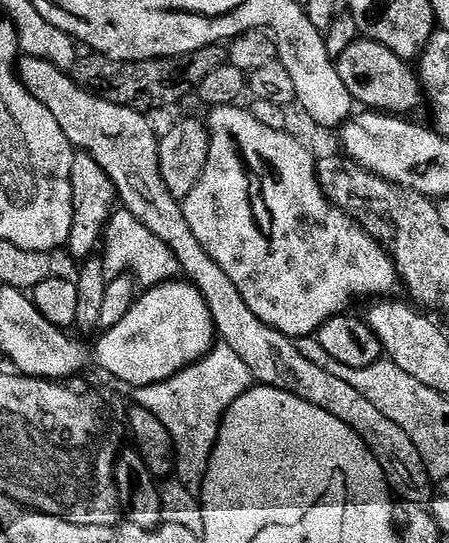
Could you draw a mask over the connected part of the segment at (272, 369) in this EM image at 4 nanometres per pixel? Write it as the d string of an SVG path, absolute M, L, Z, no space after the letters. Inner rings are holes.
M20 57L17 62L17 73L20 84L29 91L49 112L53 112L53 120L61 124L61 132L71 142L76 151L83 151L93 158L115 185L115 192L120 203L125 205L126 213L137 216L149 232L153 232L175 253L180 271L186 281L200 290L201 296L207 301L212 320L215 322L215 333L222 345L233 348L237 352L242 369L255 377L260 386L272 386L278 390L289 392L341 420L341 424L349 424L363 443L373 452L373 456L381 464L387 477L387 484L396 495L404 498L407 504L427 504L433 497L433 479L427 473L425 460L421 460L421 452L417 452L413 440L380 412L353 384L345 384L337 376L325 372L325 368L317 368L313 360L305 360L301 356L298 345L286 338L269 324L265 324L241 300L241 292L233 285L233 280L217 268L217 264L201 248L197 236L189 228L189 220L185 220L183 207L165 188L161 168L159 167L159 138L153 127L147 123L146 113L133 108L121 108L117 104L109 104L109 100L101 100L89 92L85 92L71 79L66 70L59 70L40 58Z

